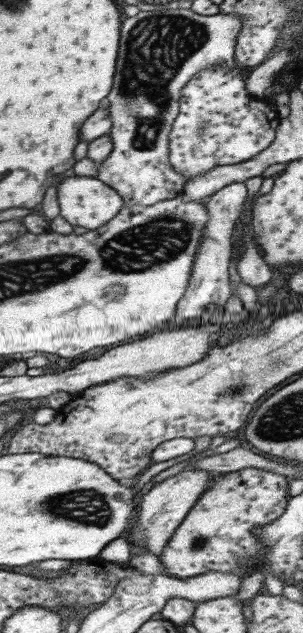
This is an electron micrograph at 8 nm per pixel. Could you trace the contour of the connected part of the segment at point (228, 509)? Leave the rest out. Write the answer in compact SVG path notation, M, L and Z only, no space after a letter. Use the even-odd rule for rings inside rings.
M243 468L237 472L221 473L213 484L207 487L207 492L198 504L191 509L171 538L160 558L164 572L188 579L208 572L240 572L244 558L252 558L259 552L260 540L255 538L253 531L257 527L270 524L281 514L287 503L287 480L279 474L271 474L263 469Z

